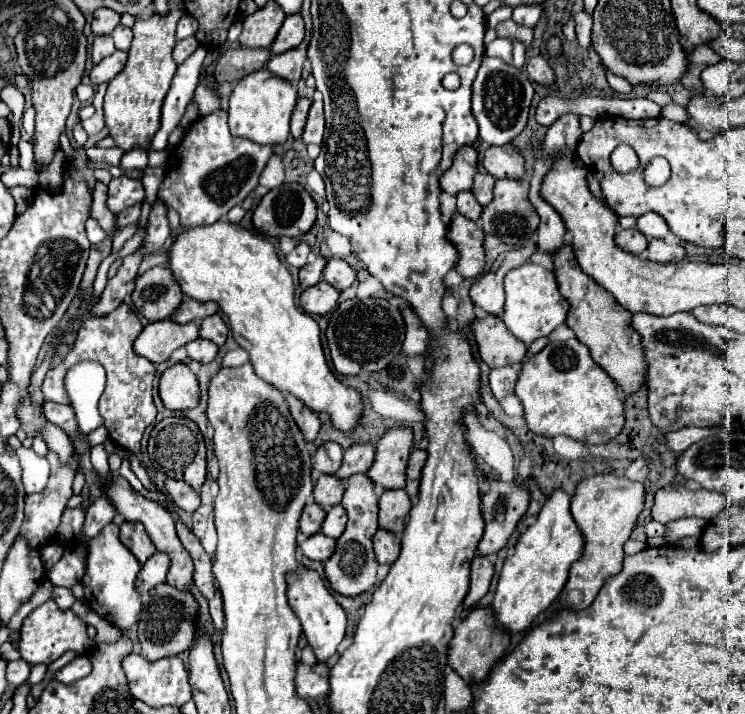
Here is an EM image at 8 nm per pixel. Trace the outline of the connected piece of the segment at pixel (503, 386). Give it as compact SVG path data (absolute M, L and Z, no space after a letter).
M503 366L503 368L491 370L489 382L491 382L491 390L493 390L497 400L501 400L501 398L505 398L507 394L513 392L517 376L519 376L519 372L513 366Z

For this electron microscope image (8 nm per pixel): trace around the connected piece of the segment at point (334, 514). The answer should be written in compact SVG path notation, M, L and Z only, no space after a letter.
M337 504L337 506L333 506L333 508L327 512L327 518L325 518L325 522L323 522L321 532L323 532L325 536L339 538L339 536L343 534L343 530L345 530L345 524L347 524L347 512L345 512L345 508L343 508L341 504Z

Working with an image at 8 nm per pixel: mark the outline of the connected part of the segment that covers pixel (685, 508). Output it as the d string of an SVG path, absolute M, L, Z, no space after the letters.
M667 484L655 494L653 518L661 524L667 524L685 516L715 520L727 508L727 504L729 502L725 500L725 496L721 496L721 492L689 490L685 486Z

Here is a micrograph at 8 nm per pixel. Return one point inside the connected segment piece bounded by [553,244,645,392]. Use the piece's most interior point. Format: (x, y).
(598, 321)

